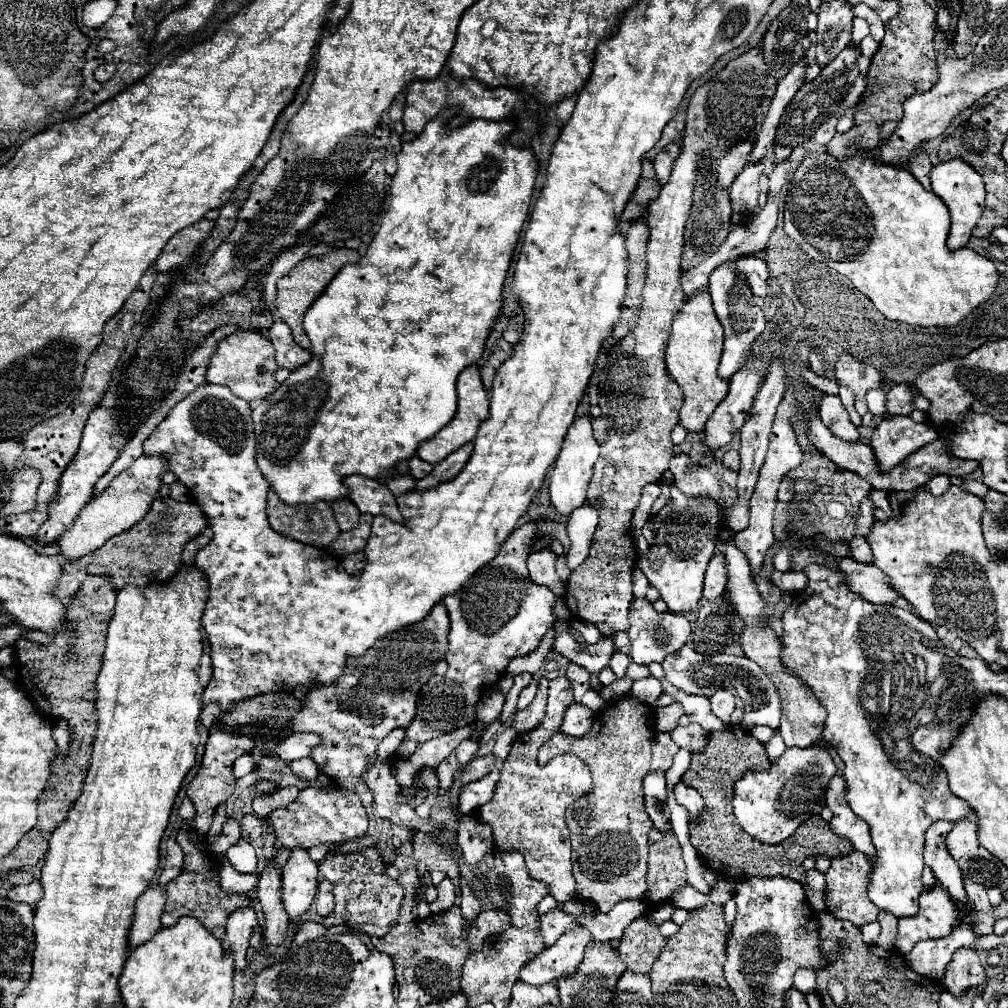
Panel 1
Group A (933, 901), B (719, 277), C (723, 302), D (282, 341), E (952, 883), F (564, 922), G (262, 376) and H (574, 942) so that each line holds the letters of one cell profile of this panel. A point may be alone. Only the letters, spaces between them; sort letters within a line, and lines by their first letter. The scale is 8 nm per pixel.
A
B C
D
E
F
G
H

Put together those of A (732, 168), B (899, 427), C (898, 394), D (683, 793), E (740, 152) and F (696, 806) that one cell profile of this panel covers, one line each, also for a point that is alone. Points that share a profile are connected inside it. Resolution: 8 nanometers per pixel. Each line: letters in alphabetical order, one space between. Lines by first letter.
A E
B
C
D F

